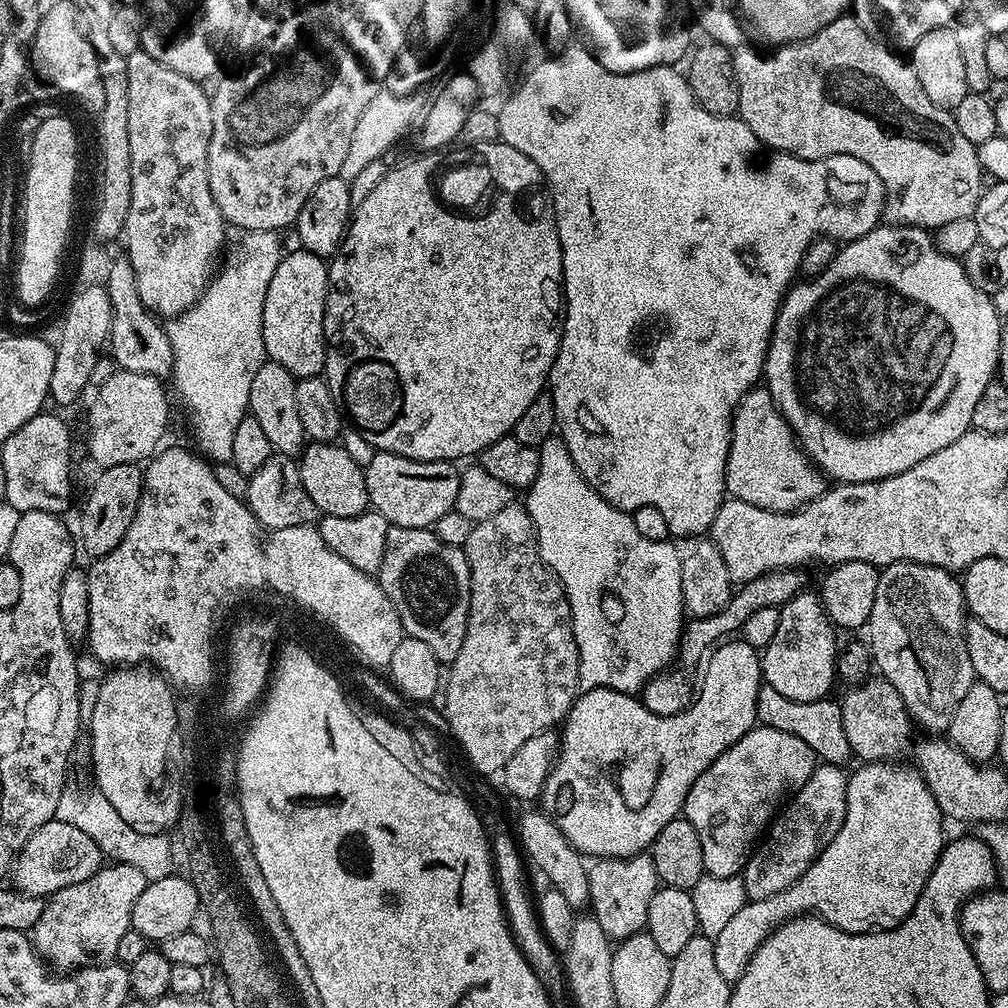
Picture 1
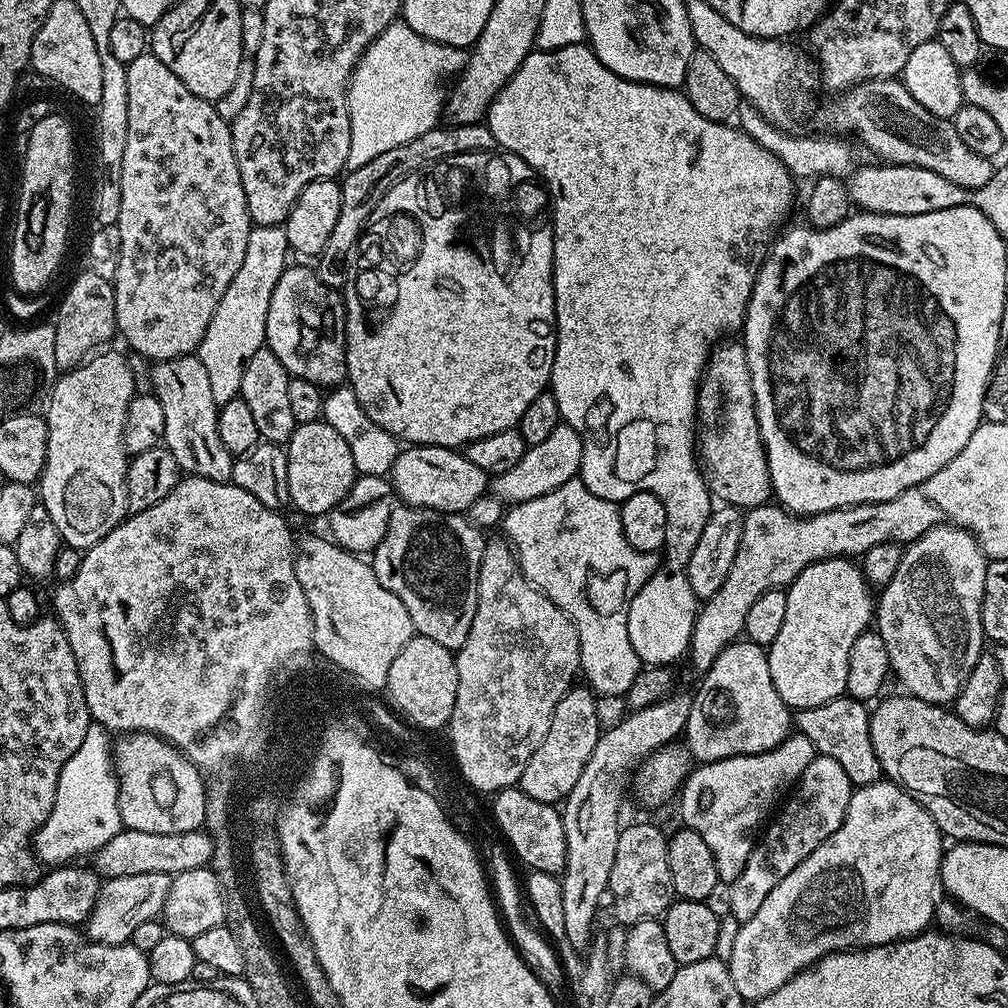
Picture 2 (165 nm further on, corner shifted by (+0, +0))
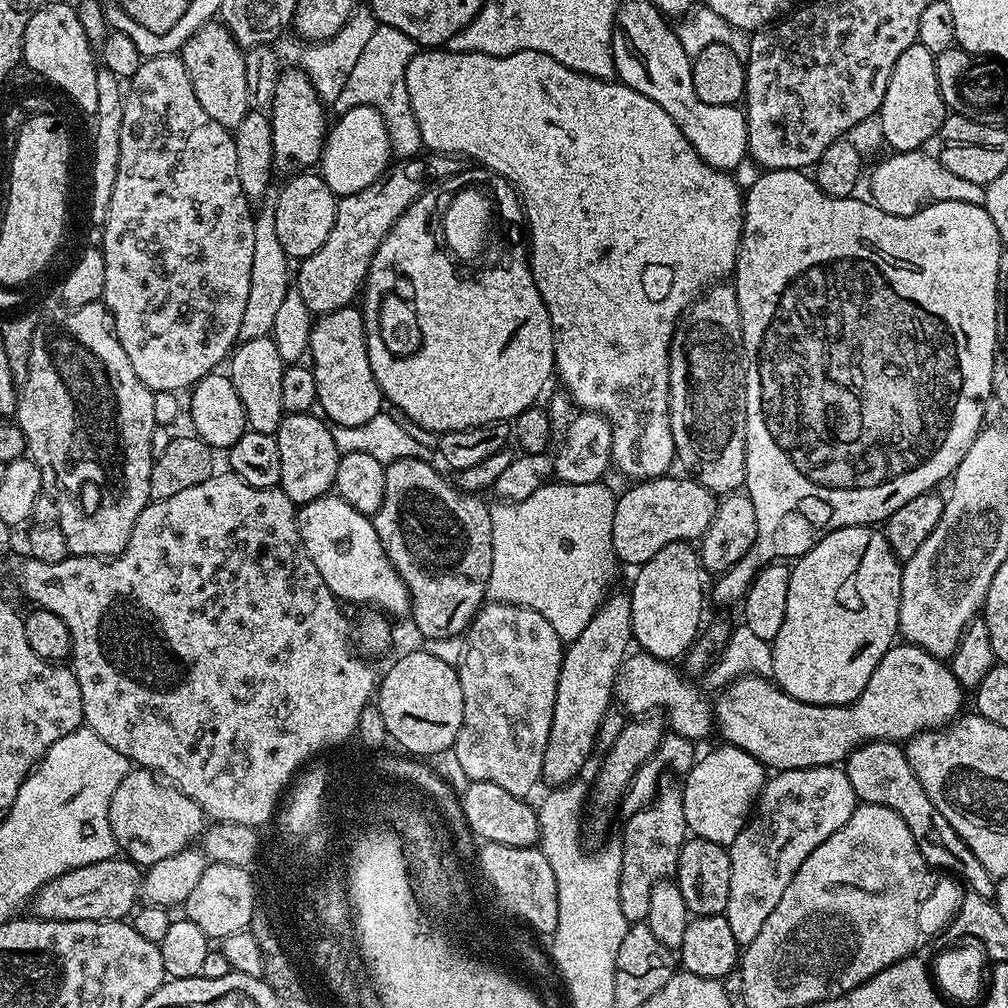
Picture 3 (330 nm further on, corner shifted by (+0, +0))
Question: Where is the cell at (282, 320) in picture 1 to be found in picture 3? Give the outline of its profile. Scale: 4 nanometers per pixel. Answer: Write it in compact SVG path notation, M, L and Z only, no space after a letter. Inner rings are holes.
M349 306L342 310L317 315L311 321L307 351L310 353L310 358L312 356L310 367L314 374L314 382L318 386L316 402L319 411L325 417L332 416L333 425L339 428L353 428L368 424L375 416L381 415L383 408L380 407L385 407L386 401L374 378L374 370L370 370L370 354L364 333L364 314L359 307Z

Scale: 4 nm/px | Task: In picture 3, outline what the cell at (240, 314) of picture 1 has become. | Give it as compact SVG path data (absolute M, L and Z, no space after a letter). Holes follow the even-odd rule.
M265 199L259 207L254 216L254 263L250 265L250 298L246 298L246 314L242 314L241 341L271 333L274 318L277 317L282 300L286 298L290 283L286 268L289 256L286 250L282 250L282 241L278 239L278 229L274 226L276 201Z

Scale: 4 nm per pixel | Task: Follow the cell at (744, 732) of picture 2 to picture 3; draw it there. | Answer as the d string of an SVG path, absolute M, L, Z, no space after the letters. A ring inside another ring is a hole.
M897 642L893 644L892 649L888 651L882 658L882 662L878 662L878 666L874 670L874 674L870 674L870 682L866 682L866 690L862 690L862 694L853 704L811 704L810 702L798 702L798 698L790 698L790 694L786 694L776 685L769 677L744 675L737 677L732 683L725 685L720 689L714 700L714 724L720 732L725 736L727 743L734 748L746 750L746 754L750 754L754 759L763 764L765 769L775 770L776 772L785 772L786 770L798 770L799 768L813 768L814 766L826 766L827 764L836 766L848 759L851 754L861 744L866 744L870 740L890 740L893 742L907 742L913 736L917 736L919 732L931 732L933 730L943 729L952 723L961 715L960 707L964 704L965 689L961 688L958 678L954 678L951 667L941 657L931 656L926 650L922 650L918 646L907 642Z

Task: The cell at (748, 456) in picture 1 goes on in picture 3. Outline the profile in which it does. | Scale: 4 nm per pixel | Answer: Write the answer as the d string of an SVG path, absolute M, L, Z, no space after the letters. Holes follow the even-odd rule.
M717 282L707 290L700 293L692 305L684 311L683 316L676 324L672 335L670 354L670 394L668 395L668 417L670 418L670 430L674 434L674 446L676 447L676 460L684 463L684 468L689 477L698 481L706 490L714 494L731 494L744 488L746 478L746 390L744 389L744 366L742 359L744 350L744 335L742 334L742 322L738 310L738 298L735 287L728 282Z

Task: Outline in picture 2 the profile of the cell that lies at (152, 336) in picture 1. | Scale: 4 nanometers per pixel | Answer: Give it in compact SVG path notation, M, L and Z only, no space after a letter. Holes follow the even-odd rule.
M197 355L179 356L178 359L157 361L150 369L153 395L162 406L165 425L163 445L174 455L185 475L208 478L210 481L229 483L235 457L222 446L218 433L219 405L211 393L210 376Z

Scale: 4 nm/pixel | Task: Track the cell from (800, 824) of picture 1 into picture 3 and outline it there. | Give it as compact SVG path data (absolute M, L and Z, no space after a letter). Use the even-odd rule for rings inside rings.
M827 764L813 768L799 768L786 770L769 775L764 782L764 789L756 799L754 811L744 829L734 838L732 844L727 845L730 854L730 902L726 902L725 918L730 922L730 931L741 946L754 942L758 930L770 918L774 906L782 898L786 886L790 886L790 878L798 874L798 866L834 834L846 826L846 818L854 814L857 806L854 786L850 786L850 778L845 774L843 767Z

